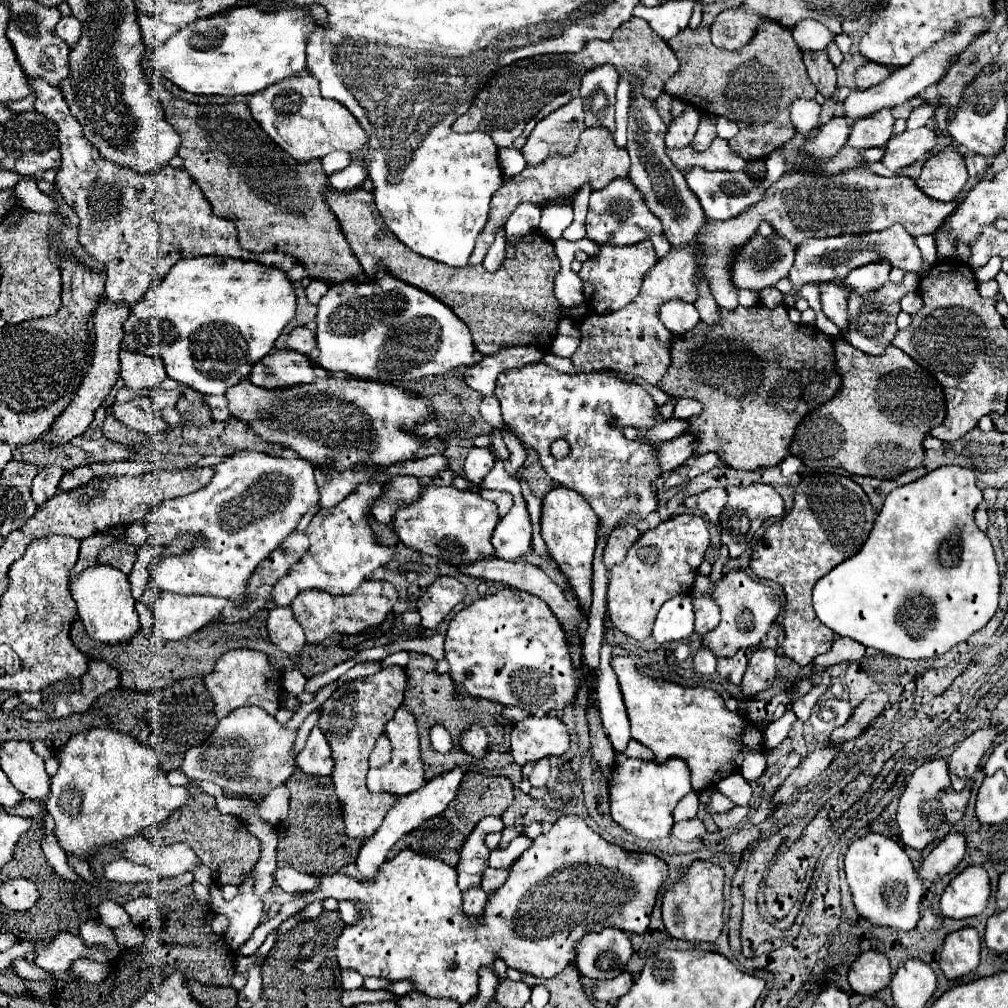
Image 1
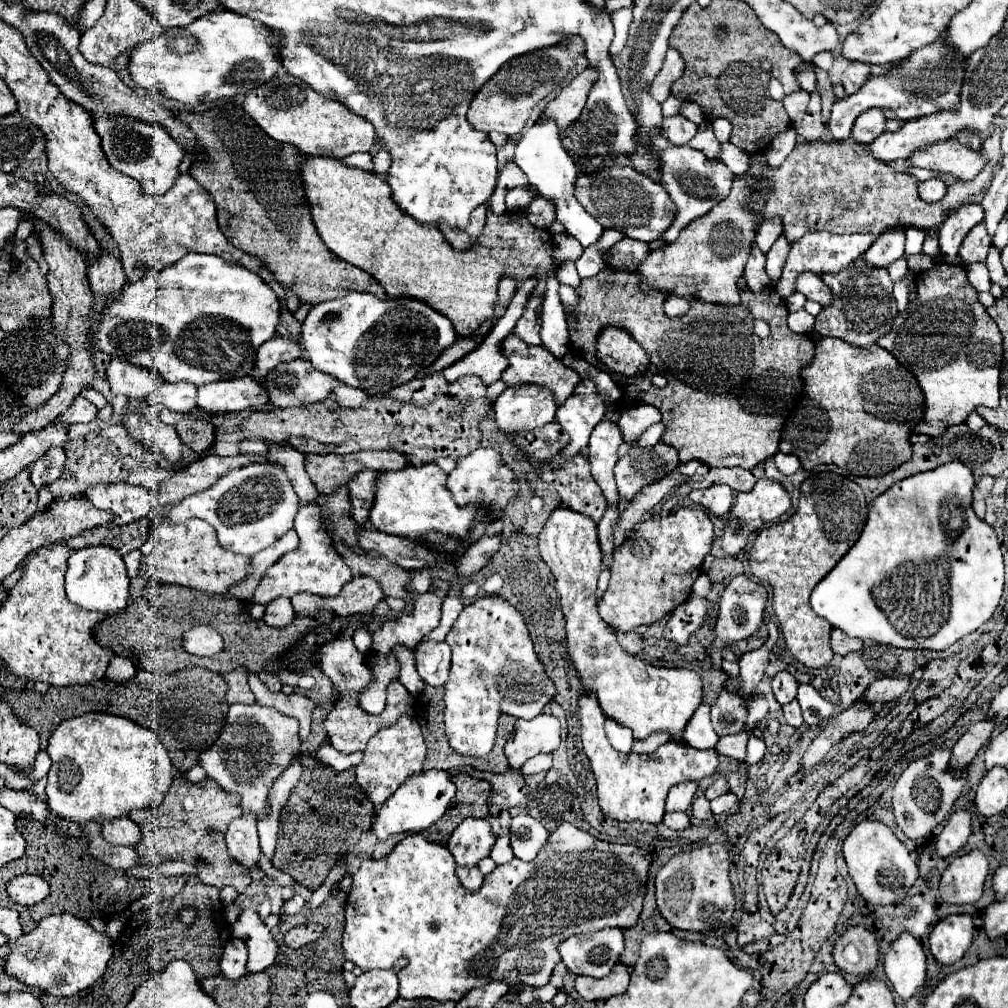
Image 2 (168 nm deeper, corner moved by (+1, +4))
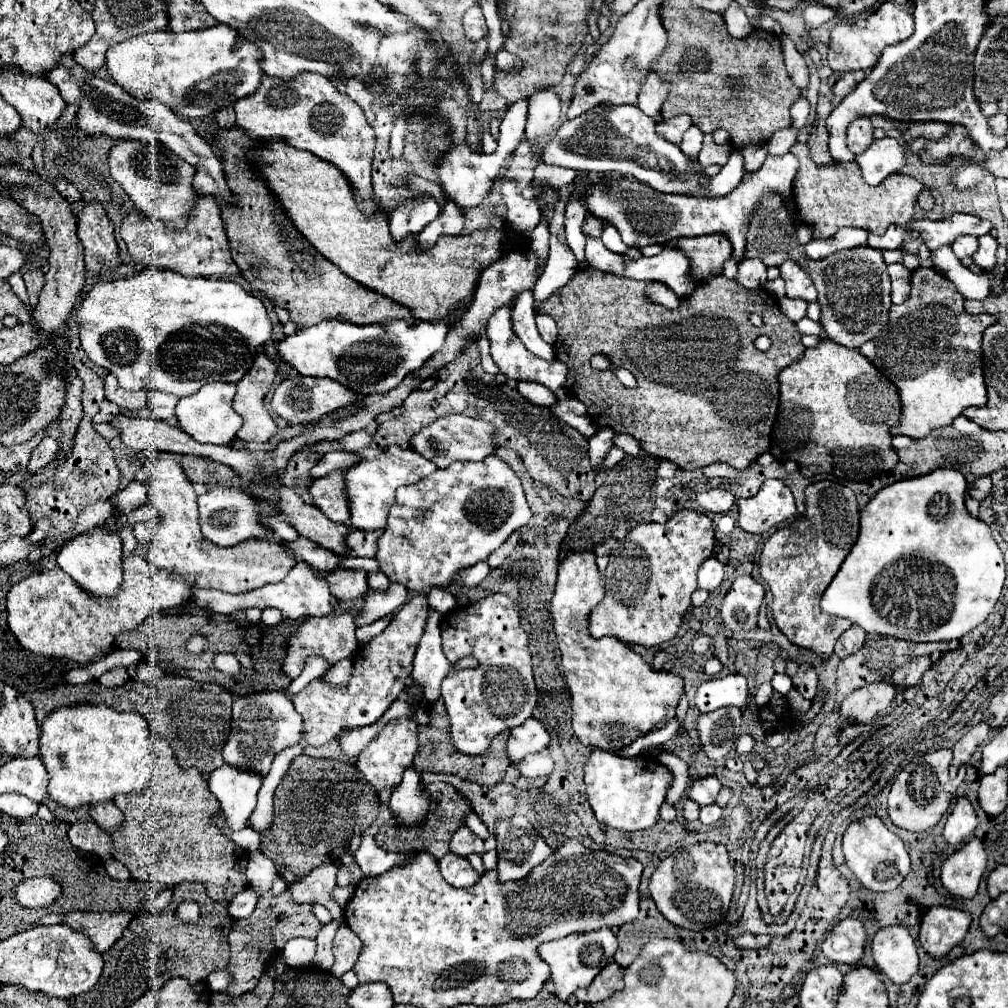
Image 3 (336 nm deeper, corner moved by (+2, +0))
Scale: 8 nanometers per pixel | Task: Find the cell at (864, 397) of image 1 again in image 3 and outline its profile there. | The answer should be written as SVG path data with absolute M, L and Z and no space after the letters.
M821 339L817 347L809 347L805 355L783 369L779 377L783 401L779 401L777 423L771 431L771 455L785 463L797 461L799 471L805 477L819 473L833 473L845 481L867 481L891 471L897 465L897 453L891 447L889 429L895 427L901 419L901 403L897 389L889 379L885 379L859 349L849 349L831 339Z

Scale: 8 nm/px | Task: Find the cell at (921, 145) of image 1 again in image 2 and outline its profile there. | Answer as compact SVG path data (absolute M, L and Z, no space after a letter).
M948 139L932 143L930 147L922 147L922 151L914 151L908 161L912 163L912 167L950 173L956 179L968 181L982 171L986 157L980 151L970 151L956 139Z

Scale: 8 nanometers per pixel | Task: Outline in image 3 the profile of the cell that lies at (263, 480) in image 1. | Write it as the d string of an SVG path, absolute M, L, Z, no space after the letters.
M231 487L231 489L211 489L203 495L199 495L199 525L201 525L201 535L203 539L221 545L221 547L229 547L229 545L237 545L247 541L249 537L267 537L273 539L275 533L263 525L259 525L255 519L265 515L267 505L255 501L253 497L245 495L243 491Z

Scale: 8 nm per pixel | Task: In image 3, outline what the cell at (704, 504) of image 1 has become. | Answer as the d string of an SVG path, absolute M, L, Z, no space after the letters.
M713 489L713 491L705 491L705 493L697 493L695 501L707 513L725 515L731 511L731 507L735 503L735 495L731 491L725 491L725 489Z

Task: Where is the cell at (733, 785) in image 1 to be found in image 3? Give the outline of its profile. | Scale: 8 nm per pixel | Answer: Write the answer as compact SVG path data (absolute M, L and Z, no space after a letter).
M715 775L699 777L699 779L695 779L695 781L691 783L687 797L693 799L695 803L699 803L699 805L703 807L703 805L715 803L715 797L717 797L719 789L721 789L721 783L719 783L719 779L717 779Z

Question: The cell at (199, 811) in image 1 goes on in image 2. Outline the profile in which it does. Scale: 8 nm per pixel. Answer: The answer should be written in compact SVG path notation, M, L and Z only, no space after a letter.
M174 779L170 791L166 793L158 809L140 809L128 815L142 827L142 841L136 847L140 853L140 861L148 865L150 859L156 855L166 859L182 859L196 865L200 881L214 885L218 889L232 885L242 893L248 887L250 877L242 873L236 861L228 855L224 841L226 827L230 825L230 821L242 815L236 803L238 797L226 793L212 779L206 779L202 783L188 783L186 779Z

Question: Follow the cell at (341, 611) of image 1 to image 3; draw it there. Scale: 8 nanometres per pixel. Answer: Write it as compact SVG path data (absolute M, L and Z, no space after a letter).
M339 567L333 573L325 575L325 581L329 583L331 595L339 601L349 601L349 603L355 603L359 599L363 601L367 591L369 591L367 573L359 571L359 569Z

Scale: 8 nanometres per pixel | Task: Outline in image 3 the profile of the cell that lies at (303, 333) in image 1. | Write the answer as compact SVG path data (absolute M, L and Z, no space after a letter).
M261 353L253 361L247 375L237 383L233 409L243 417L243 425L237 433L237 437L243 441L267 443L273 435L277 435L277 425L263 405L263 399L269 393L267 389L275 379L275 371L277 365L265 353Z

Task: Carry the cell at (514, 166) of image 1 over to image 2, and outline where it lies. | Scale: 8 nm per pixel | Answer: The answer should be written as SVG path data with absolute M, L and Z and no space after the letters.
M550 119L538 121L520 137L514 153L514 163L526 173L528 183L534 185L540 191L540 195L554 205L556 221L560 221L566 227L566 231L582 243L582 247L596 243L596 239L602 235L604 229L592 215L584 211L584 207L574 197L574 183L578 179L578 169L572 163L568 151L562 147L558 127L554 121Z

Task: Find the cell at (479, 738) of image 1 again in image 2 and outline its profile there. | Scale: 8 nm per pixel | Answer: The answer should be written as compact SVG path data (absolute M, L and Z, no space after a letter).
M498 595L480 597L474 603L466 605L458 615L456 623L452 625L450 633L446 635L446 643L452 649L452 667L450 667L450 677L444 685L446 689L444 725L446 725L446 737L450 739L450 745L460 755L486 757L494 747L498 717L502 713L522 717L522 719L532 719L540 715L544 705L550 703L556 695L556 685L548 677L544 663L538 659L524 615Z

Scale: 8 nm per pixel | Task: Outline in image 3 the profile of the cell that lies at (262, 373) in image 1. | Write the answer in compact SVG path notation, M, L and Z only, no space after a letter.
M295 375L291 379L285 379L271 399L271 407L277 415L281 415L285 421L295 425L311 425L321 421L325 415L337 411L339 407L347 407L359 401L359 395L355 391L349 391L341 383L333 379L319 379L319 377L301 377Z

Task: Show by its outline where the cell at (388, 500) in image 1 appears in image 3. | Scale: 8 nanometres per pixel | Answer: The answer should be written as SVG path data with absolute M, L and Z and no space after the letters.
M333 471L321 479L315 479L309 487L313 505L335 523L349 521L349 501L343 487L343 471Z

